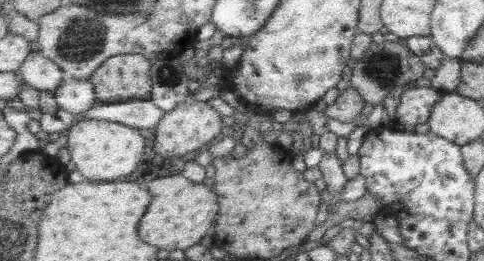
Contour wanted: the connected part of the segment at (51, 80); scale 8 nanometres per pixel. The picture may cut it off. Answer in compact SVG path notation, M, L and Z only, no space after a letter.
M40 51L30 54L19 73L31 86L53 92L69 77L62 66Z

